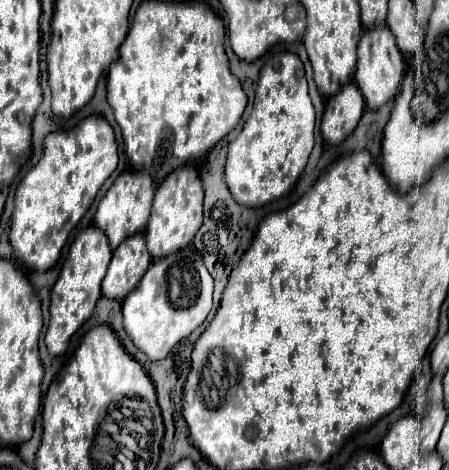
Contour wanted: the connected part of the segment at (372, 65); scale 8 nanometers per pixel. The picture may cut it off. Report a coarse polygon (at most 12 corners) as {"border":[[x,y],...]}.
{"border":[[389,27],[365,29],[355,83],[367,109],[397,95],[405,61]]}

